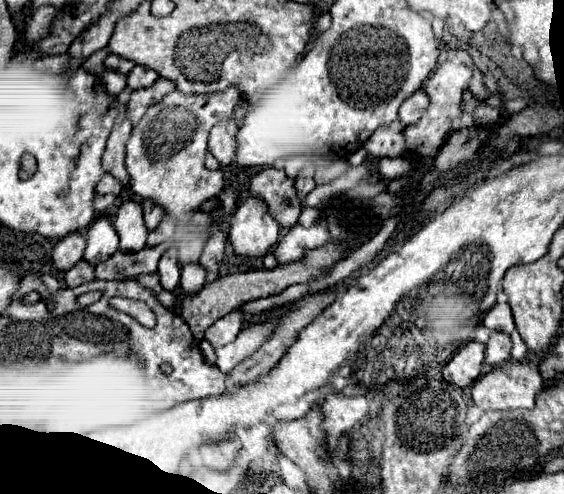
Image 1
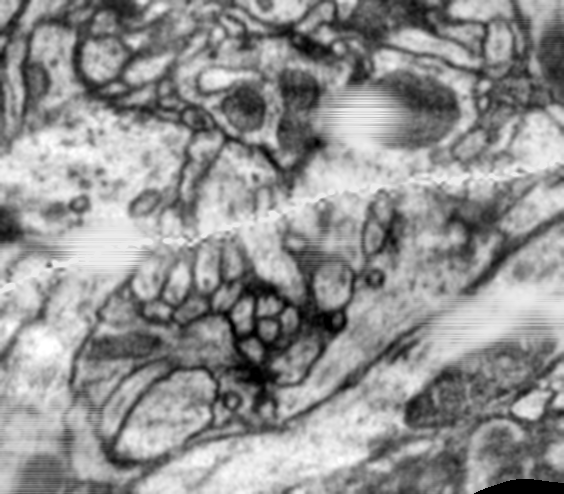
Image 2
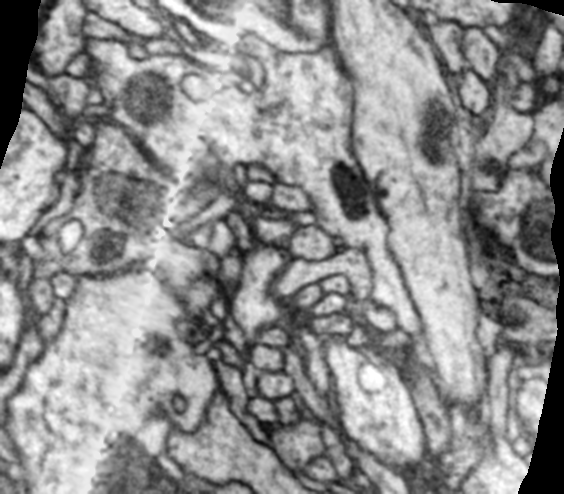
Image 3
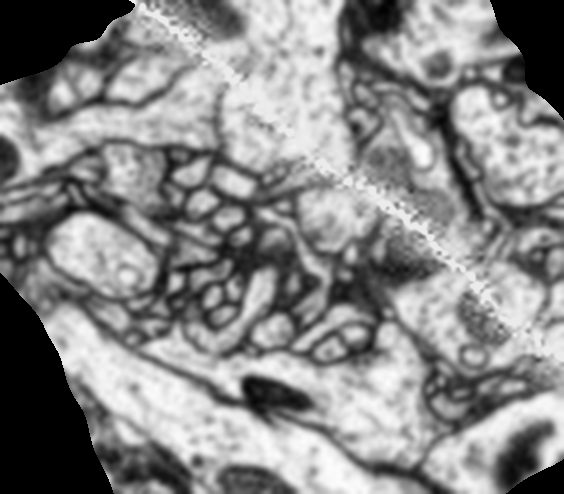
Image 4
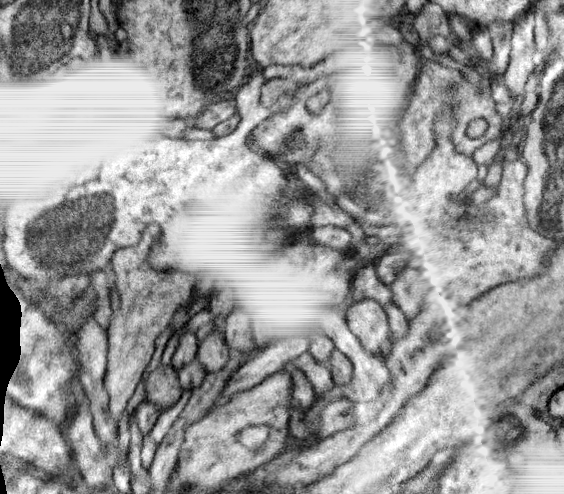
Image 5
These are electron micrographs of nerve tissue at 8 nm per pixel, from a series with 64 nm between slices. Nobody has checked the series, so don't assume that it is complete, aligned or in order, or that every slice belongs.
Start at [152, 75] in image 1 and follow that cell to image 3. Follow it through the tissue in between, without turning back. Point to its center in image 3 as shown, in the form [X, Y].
[65, 282]

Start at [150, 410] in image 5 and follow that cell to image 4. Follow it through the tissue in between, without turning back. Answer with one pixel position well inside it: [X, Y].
[86, 168]

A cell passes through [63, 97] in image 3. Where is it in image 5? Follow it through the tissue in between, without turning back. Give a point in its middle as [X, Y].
[433, 21]

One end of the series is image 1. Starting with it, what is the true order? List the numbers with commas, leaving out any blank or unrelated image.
1, 2, 4, 3, 5

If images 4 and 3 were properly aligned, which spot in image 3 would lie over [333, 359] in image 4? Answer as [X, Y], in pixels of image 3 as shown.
[287, 187]

